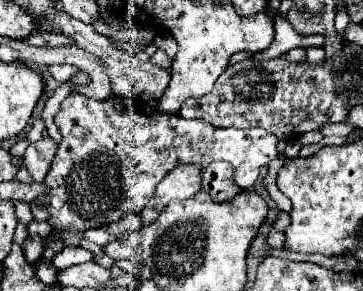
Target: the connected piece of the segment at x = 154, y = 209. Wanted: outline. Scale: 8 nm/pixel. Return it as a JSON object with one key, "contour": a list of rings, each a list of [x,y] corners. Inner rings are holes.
{"contour":[[[182,165],[182,167],[176,167],[174,171],[170,171],[170,175],[166,175],[166,179],[162,179],[162,183],[156,187],[154,199],[150,199],[150,203],[142,209],[142,213],[140,213],[142,225],[154,223],[170,201],[194,197],[200,191],[200,181],[202,179],[200,179],[198,167]]]}

